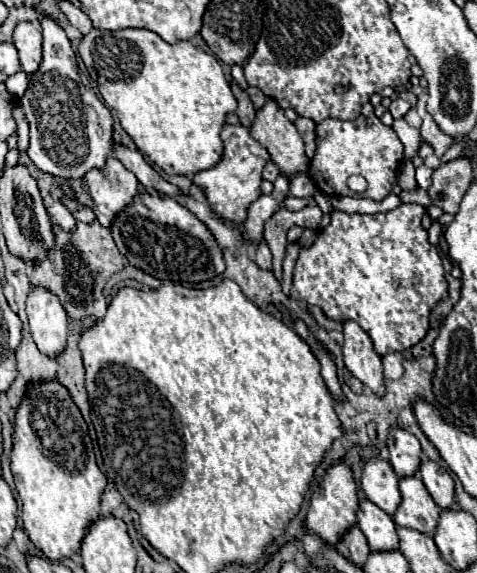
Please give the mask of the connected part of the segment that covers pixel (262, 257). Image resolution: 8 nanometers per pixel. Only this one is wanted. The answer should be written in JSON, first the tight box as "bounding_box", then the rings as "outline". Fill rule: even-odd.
{"bounding_box":[254,241,272,269],"outline":[[[266,241],[258,243],[258,247],[256,247],[256,255],[254,255],[254,261],[256,261],[262,269],[272,269],[272,253],[270,253],[270,247],[266,245]]]}

